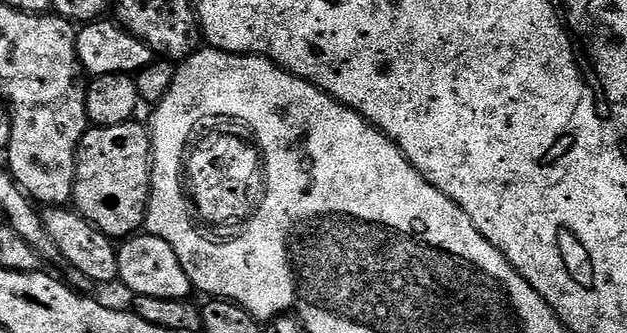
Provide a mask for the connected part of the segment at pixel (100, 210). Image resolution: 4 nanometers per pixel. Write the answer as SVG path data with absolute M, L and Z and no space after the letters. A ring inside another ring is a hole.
M133 120L123 122L117 126L98 126L85 130L80 146L76 150L76 183L72 189L72 202L76 213L82 215L90 224L94 224L94 228L98 228L105 234L107 238L113 240L123 240L139 231L145 225L146 215L148 212L148 200L152 188L152 140L150 130L147 125L139 126L139 121Z

